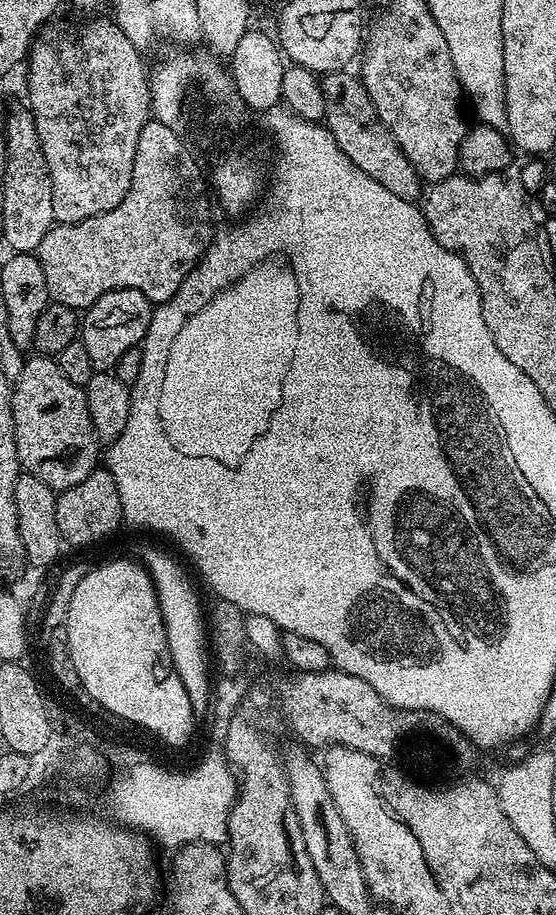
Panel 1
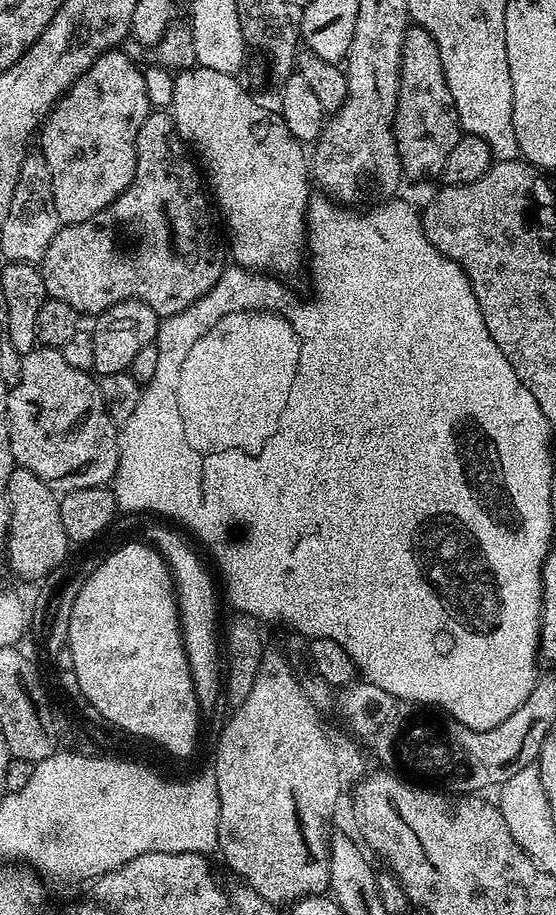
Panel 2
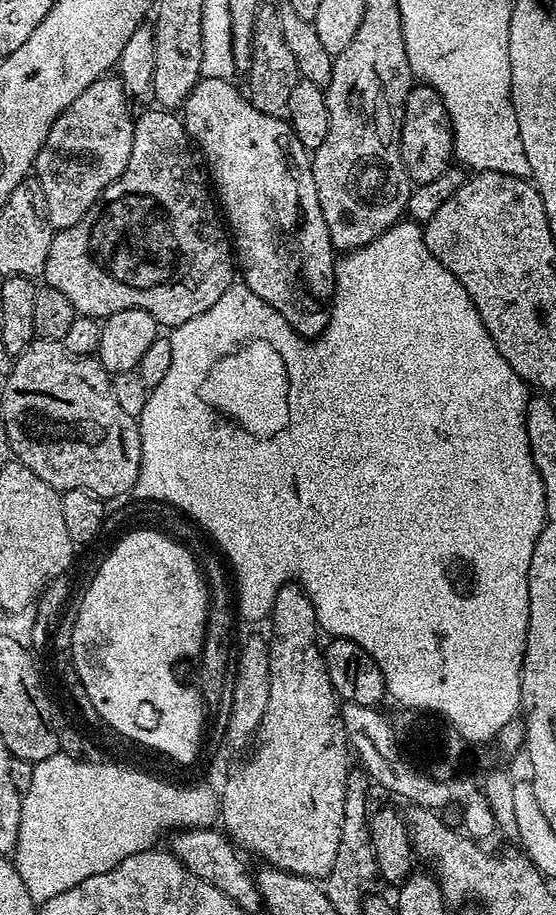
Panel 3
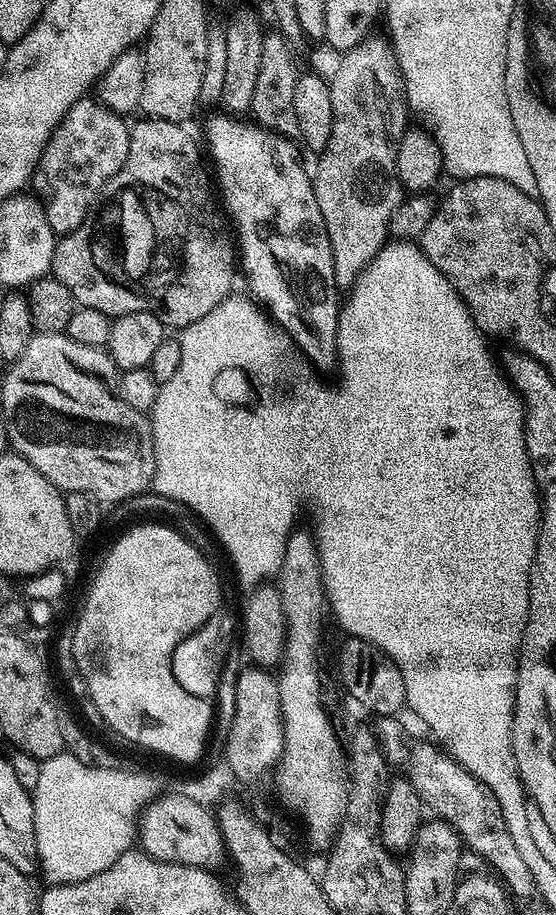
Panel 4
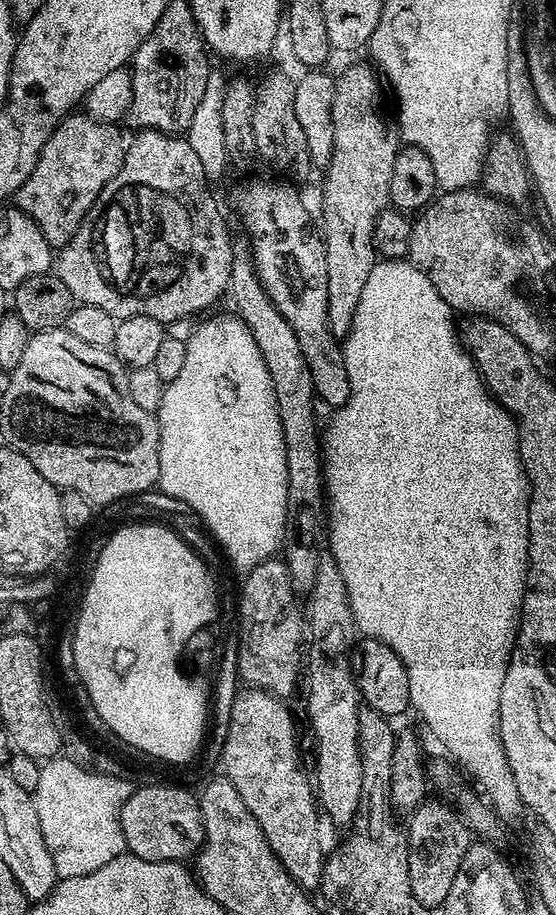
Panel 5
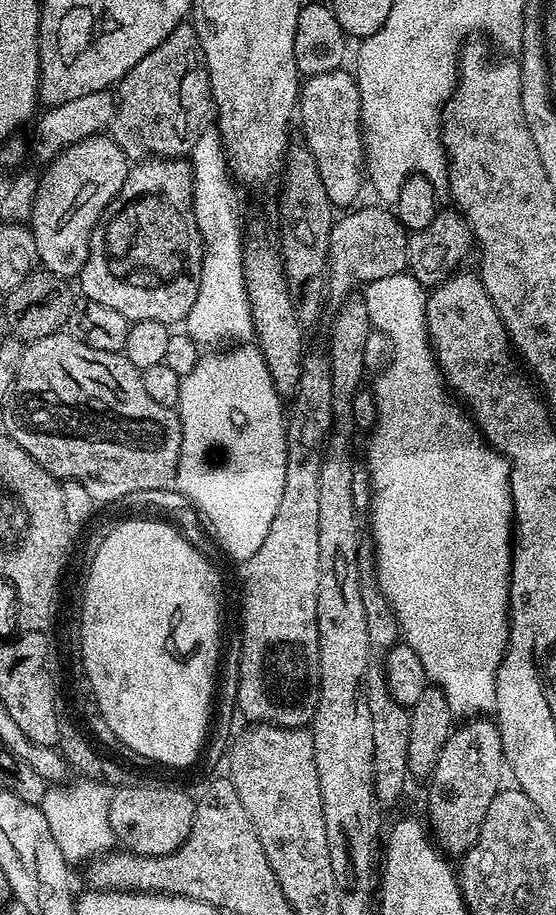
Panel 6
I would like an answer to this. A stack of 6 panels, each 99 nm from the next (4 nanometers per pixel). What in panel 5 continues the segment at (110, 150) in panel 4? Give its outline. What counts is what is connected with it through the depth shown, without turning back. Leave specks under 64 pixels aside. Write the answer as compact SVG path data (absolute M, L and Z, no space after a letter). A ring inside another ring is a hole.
M87 114L76 115L65 116L50 134L30 178L22 182L14 197L15 207L32 217L46 242L56 250L74 238L102 190L118 174L126 151L126 136L124 140L115 123L95 120Z

